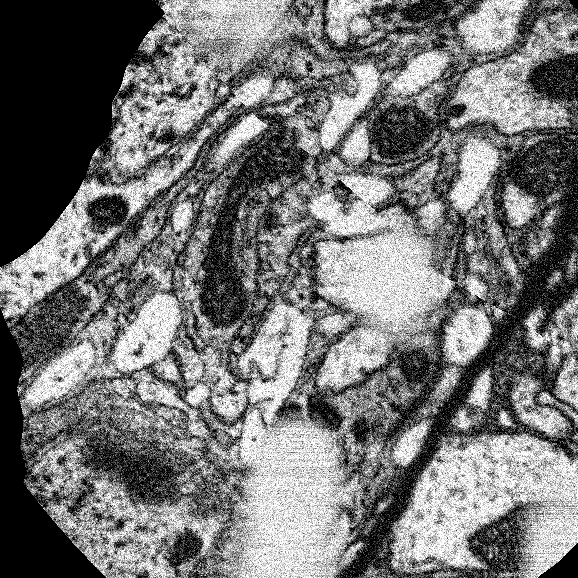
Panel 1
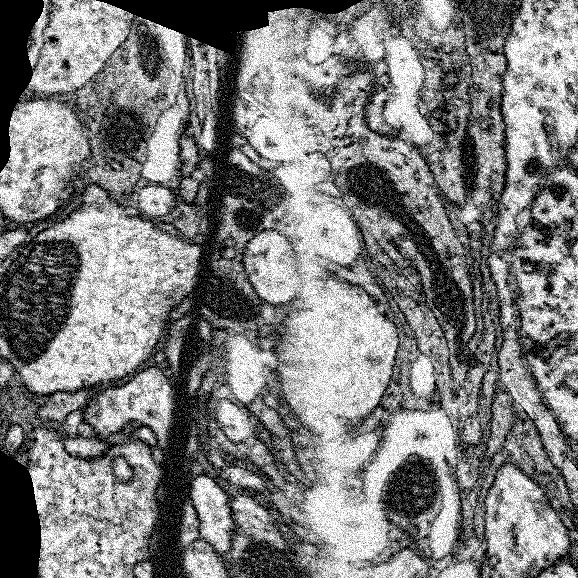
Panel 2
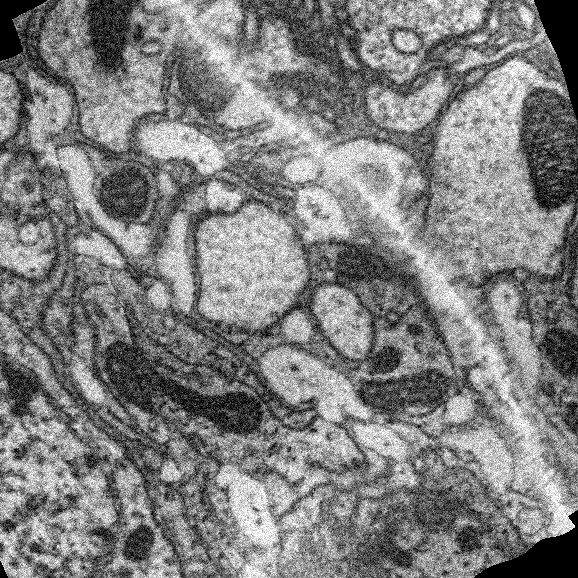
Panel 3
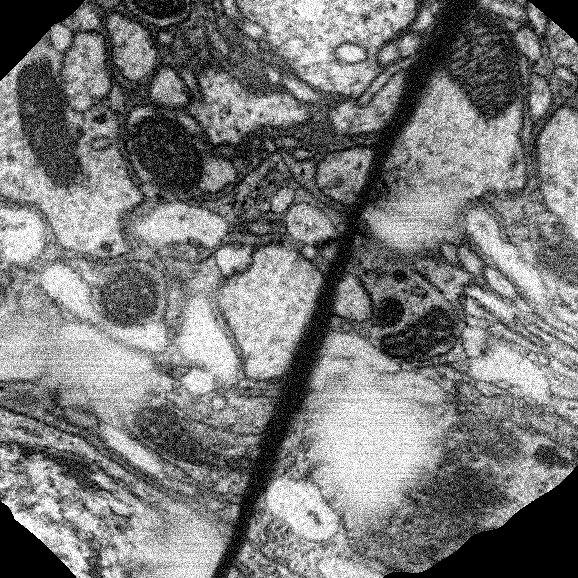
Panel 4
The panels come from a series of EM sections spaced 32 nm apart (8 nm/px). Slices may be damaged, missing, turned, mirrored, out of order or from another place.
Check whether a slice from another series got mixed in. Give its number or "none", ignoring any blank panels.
none

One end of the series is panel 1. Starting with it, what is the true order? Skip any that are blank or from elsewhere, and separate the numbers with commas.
1, 4, 3, 2

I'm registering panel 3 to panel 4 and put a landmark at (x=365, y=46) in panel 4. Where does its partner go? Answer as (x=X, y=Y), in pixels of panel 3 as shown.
(x=422, y=39)

